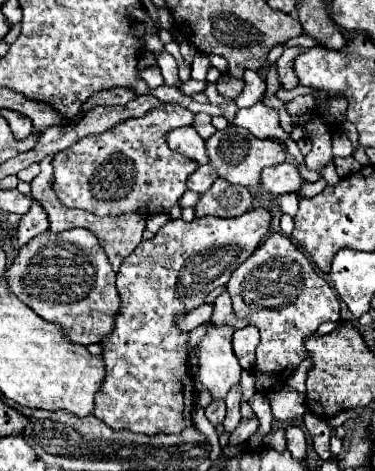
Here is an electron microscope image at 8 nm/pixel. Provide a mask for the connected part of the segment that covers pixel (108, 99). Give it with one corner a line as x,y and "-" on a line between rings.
116,87
116,89
106,89
106,91
96,91
84,105
82,109
88,111
94,105
126,105
128,101
136,99
136,93
132,93
130,89
124,87

